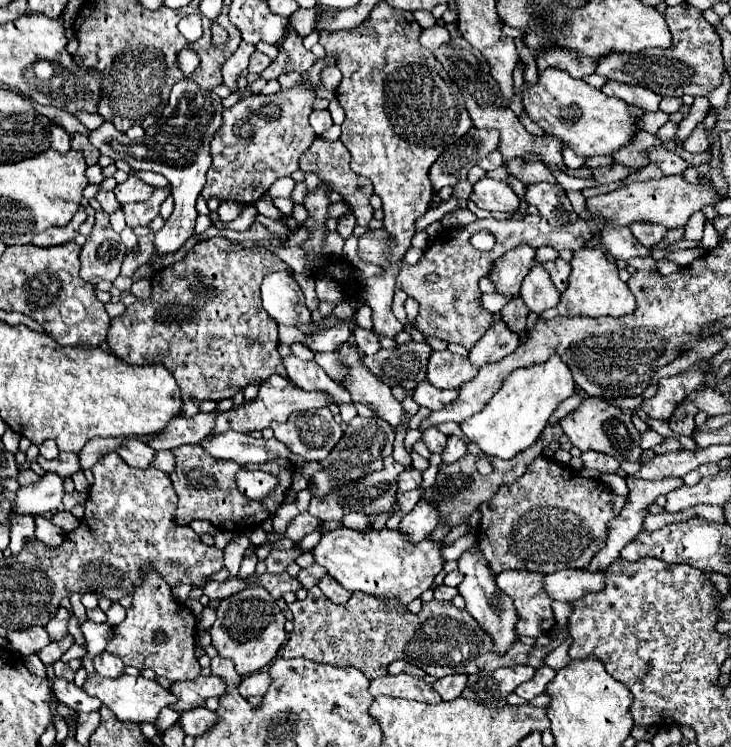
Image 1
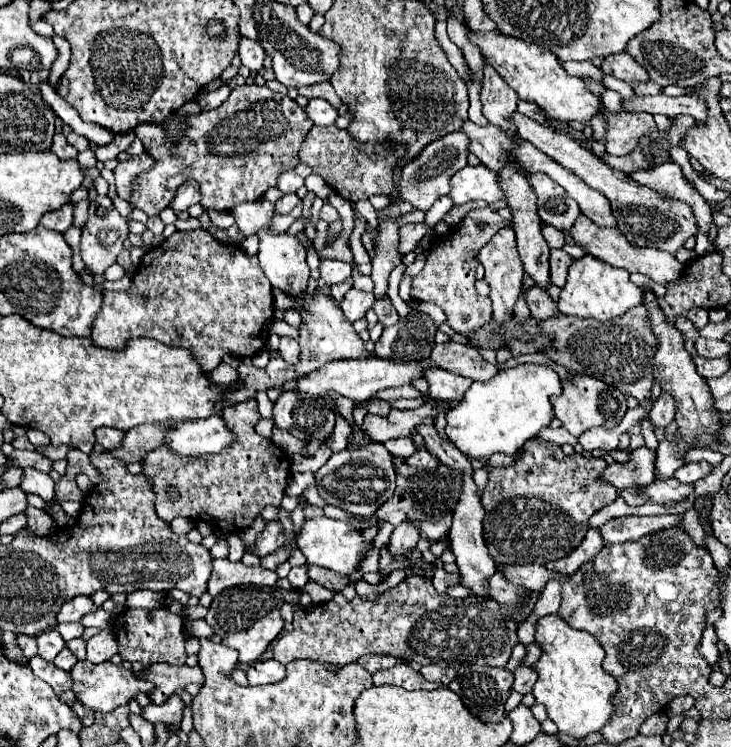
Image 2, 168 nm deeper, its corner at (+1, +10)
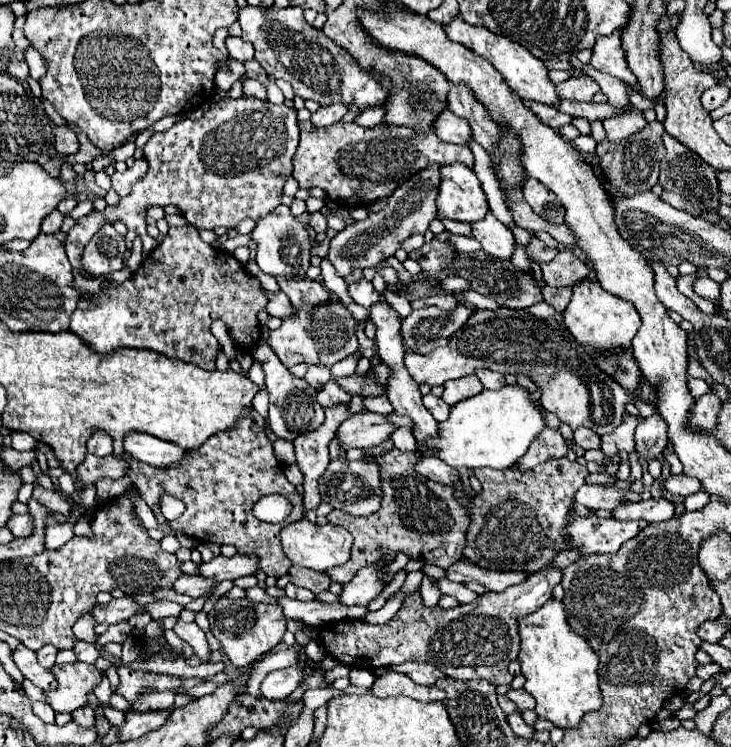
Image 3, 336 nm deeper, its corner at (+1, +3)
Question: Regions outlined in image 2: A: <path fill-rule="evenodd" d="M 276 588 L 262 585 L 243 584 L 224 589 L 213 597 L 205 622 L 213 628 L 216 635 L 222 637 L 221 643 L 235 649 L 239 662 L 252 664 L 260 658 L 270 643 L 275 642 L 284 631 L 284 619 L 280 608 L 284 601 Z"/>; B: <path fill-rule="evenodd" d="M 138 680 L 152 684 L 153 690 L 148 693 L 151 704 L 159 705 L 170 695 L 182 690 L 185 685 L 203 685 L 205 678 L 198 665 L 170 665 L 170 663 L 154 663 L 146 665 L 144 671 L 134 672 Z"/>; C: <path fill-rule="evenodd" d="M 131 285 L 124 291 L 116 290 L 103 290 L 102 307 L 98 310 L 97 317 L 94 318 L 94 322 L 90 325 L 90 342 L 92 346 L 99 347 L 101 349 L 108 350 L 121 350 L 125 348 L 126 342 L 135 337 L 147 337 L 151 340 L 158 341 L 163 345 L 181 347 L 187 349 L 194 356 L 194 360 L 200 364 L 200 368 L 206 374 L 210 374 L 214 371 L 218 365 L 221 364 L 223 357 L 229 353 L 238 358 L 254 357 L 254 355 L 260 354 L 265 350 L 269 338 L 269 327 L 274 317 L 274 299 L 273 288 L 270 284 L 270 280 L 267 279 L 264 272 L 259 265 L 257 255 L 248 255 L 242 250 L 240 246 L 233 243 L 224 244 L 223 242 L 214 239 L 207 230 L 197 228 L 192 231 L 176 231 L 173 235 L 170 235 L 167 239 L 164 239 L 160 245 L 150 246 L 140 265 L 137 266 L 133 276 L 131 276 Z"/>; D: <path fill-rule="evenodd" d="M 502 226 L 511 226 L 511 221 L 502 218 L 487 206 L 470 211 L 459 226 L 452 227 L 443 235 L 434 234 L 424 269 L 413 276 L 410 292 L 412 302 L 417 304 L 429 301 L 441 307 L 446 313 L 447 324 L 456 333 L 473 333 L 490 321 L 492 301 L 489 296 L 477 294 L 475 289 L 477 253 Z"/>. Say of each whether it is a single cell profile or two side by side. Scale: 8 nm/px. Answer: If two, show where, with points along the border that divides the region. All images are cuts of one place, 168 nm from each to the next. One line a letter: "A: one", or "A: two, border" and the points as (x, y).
A: one
B: one
C: one
D: one

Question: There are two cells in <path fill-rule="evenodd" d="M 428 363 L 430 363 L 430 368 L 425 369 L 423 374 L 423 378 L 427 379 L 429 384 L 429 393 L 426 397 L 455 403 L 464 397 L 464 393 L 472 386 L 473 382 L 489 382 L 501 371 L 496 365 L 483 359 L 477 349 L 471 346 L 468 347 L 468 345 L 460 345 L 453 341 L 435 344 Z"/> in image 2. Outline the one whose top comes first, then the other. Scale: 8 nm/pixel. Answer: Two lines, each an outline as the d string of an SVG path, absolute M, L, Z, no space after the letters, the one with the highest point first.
M453 341L435 344L428 363L462 377L469 377L472 382L489 382L501 371L483 359L477 349Z
M433 365L425 369L423 378L427 379L429 384L429 393L426 396L428 399L437 398L455 403L464 397L464 393L473 383L469 377L462 377Z

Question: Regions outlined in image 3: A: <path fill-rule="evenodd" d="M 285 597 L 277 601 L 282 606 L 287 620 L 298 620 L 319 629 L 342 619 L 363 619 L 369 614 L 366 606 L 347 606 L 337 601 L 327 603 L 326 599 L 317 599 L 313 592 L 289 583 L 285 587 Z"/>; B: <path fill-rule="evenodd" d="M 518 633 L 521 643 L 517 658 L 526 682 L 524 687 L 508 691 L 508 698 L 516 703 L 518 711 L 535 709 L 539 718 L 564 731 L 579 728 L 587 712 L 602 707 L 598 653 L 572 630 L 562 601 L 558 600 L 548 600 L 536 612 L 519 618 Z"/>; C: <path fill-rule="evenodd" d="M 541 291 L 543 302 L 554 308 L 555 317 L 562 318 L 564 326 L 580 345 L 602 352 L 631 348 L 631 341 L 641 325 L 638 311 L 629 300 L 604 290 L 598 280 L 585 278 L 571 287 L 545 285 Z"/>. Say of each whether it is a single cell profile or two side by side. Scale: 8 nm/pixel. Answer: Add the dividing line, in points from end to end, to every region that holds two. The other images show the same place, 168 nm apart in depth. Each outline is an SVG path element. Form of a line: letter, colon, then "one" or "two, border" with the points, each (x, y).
A: two, border (285, 597), (296, 600), (314, 600)
B: two, border (522, 687), (535, 700), (535, 708)
C: two, border (571, 287), (571, 296), (561, 315), (562, 317)

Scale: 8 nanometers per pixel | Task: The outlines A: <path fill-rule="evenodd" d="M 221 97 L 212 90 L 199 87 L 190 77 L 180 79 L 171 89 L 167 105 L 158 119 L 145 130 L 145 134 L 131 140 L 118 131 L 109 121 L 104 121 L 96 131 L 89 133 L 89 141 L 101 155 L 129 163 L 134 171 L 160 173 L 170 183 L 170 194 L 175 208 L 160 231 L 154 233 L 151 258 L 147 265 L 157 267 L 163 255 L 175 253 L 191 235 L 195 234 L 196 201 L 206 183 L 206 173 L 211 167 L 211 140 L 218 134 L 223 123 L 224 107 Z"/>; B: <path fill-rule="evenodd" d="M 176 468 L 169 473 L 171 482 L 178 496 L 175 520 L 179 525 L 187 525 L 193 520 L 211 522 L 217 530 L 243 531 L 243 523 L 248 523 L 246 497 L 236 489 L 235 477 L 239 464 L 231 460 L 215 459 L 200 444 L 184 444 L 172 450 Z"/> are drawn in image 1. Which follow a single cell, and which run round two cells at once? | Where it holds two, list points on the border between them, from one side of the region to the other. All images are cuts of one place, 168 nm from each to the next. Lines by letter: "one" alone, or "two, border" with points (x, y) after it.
A: one
B: one

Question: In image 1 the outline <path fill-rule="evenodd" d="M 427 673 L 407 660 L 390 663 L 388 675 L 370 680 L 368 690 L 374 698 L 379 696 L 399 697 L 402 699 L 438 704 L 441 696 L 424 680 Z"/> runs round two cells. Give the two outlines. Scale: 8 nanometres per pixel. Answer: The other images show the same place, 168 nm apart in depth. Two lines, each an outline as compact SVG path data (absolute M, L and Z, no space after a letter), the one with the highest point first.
M396 660L393 661L393 663L390 663L388 674L399 675L399 673L406 673L412 675L412 677L418 677L420 679L423 679L423 677L427 675L423 669L419 669L415 664L410 663L410 661L407 660Z
M406 673L384 675L378 679L370 680L370 684L367 686L369 693L374 698L379 696L399 697L429 704L438 704L442 700L437 691L433 690L432 685Z

